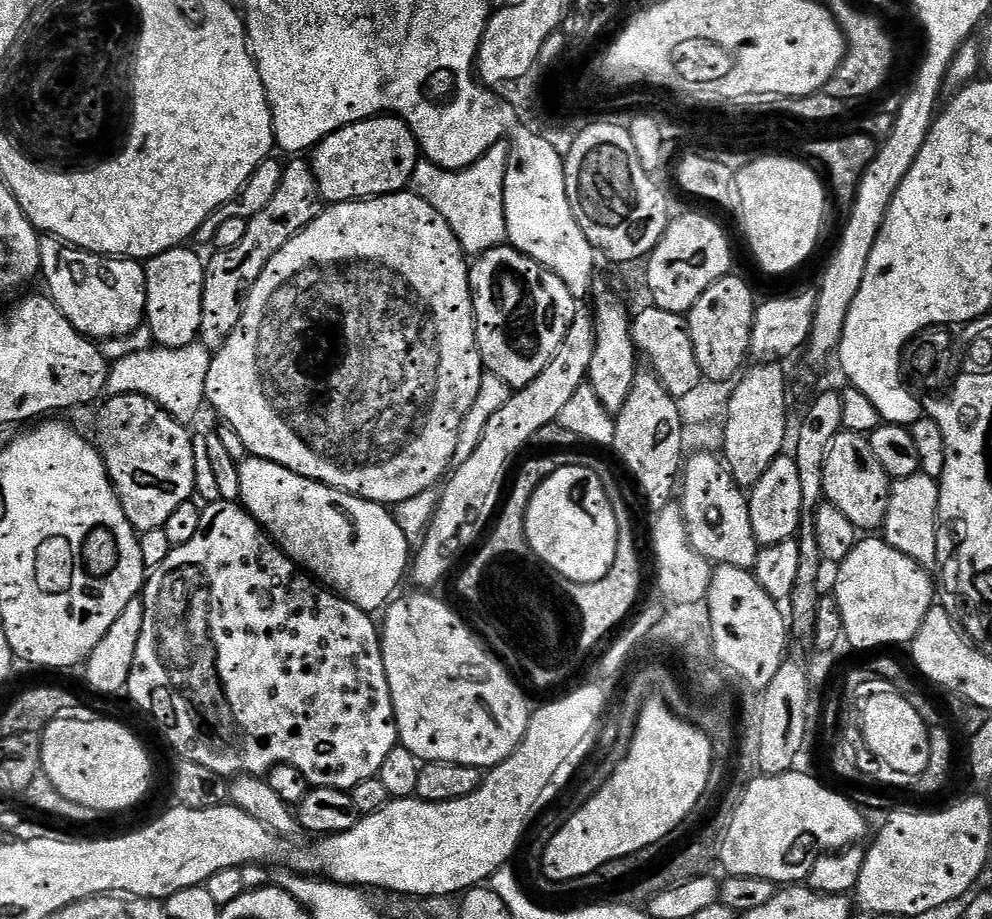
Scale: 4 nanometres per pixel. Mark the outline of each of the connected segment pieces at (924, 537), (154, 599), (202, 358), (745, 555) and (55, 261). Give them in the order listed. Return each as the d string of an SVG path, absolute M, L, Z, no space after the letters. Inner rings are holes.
M916 472L910 478L891 481L892 489L888 495L886 518L882 529L882 539L894 550L902 550L906 558L918 562L925 570L932 570L936 559L940 556L940 486L937 480L930 478L925 472Z
M221 498L211 501L201 511L198 534L194 534L190 542L175 545L166 562L147 573L142 589L142 634L138 634L138 650L134 650L134 666L130 670L127 695L132 695L133 702L156 719L161 734L172 743L177 757L198 762L198 766L206 766L206 770L214 770L225 778L263 777L266 774L270 790L274 790L274 794L278 794L278 798L289 806L299 804L310 785L351 793L358 782L379 776L382 762L386 762L386 754L398 746L396 717L392 714L390 682L386 678L384 651L380 645L382 636L377 621L375 624L372 621L375 619L369 613L327 587L318 587L317 581L276 545L260 523L235 499L232 500ZM296 772L301 772L309 781L300 780Z
M199 342L182 346L181 348L163 348L153 346L140 353L130 354L129 357L122 358L120 361L113 363L108 369L108 387L106 389L108 396L121 396L122 394L138 394L158 402L173 416L179 424L191 425L191 420L200 412L200 407L205 407L206 397L206 374L210 374L213 353L205 348Z
M696 450L693 453L683 461L682 483L678 488L678 503L686 522L690 546L713 565L730 564L755 569L761 545L756 543L750 526L745 489L736 483L727 464L715 451Z
M44 234L40 237L40 270L48 283L47 295L83 336L103 342L128 336L145 323L147 274L141 261L98 256Z

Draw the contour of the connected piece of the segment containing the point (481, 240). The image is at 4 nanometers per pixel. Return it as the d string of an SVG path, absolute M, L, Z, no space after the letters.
M501 142L490 146L478 162L468 168L443 168L432 160L421 158L416 161L410 185L411 191L421 196L454 230L460 249L469 257L475 258L491 248L501 247L507 241L506 212L503 209L503 183L509 145Z

